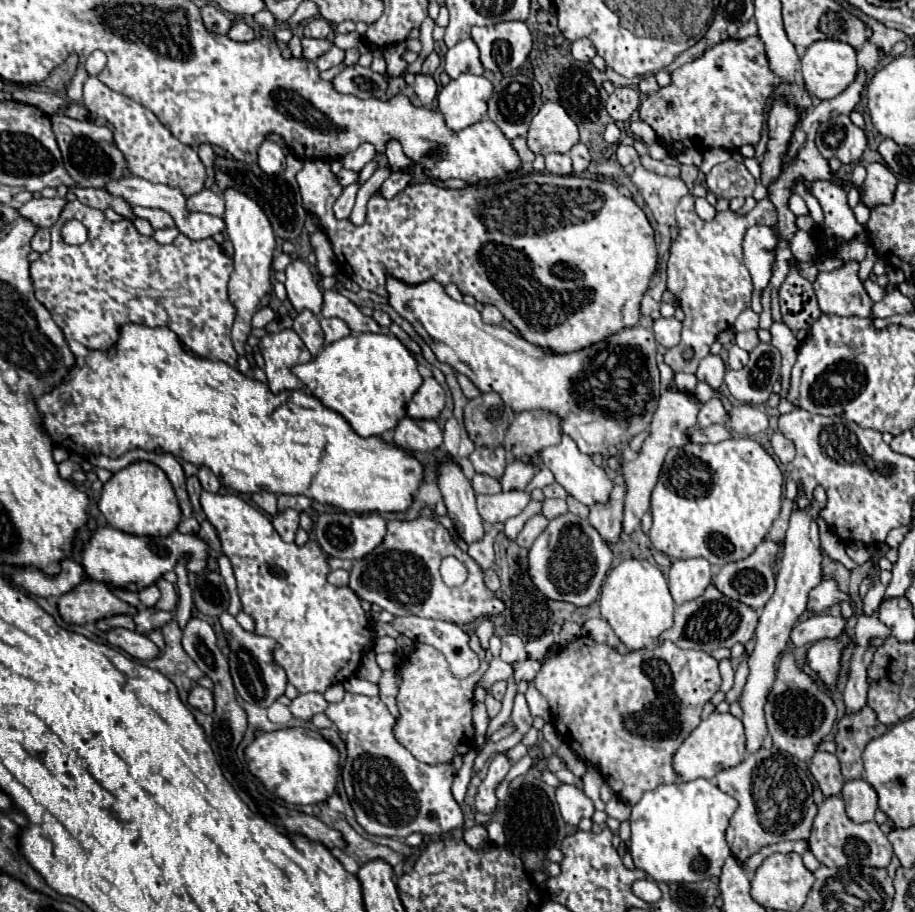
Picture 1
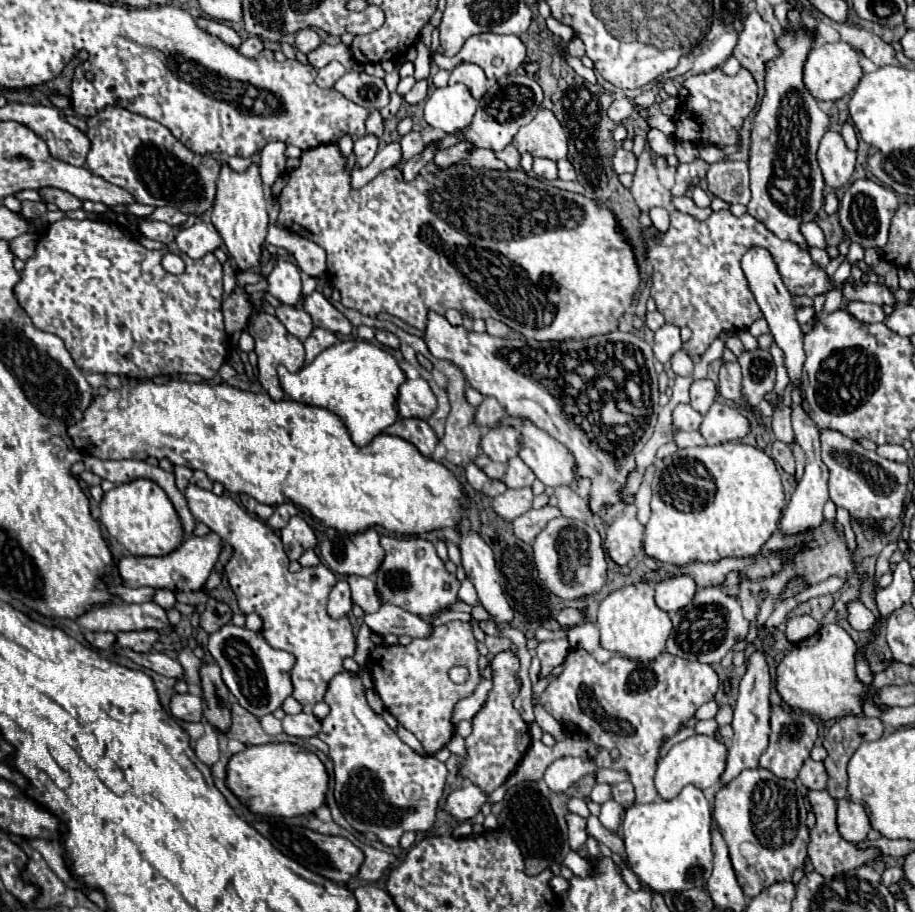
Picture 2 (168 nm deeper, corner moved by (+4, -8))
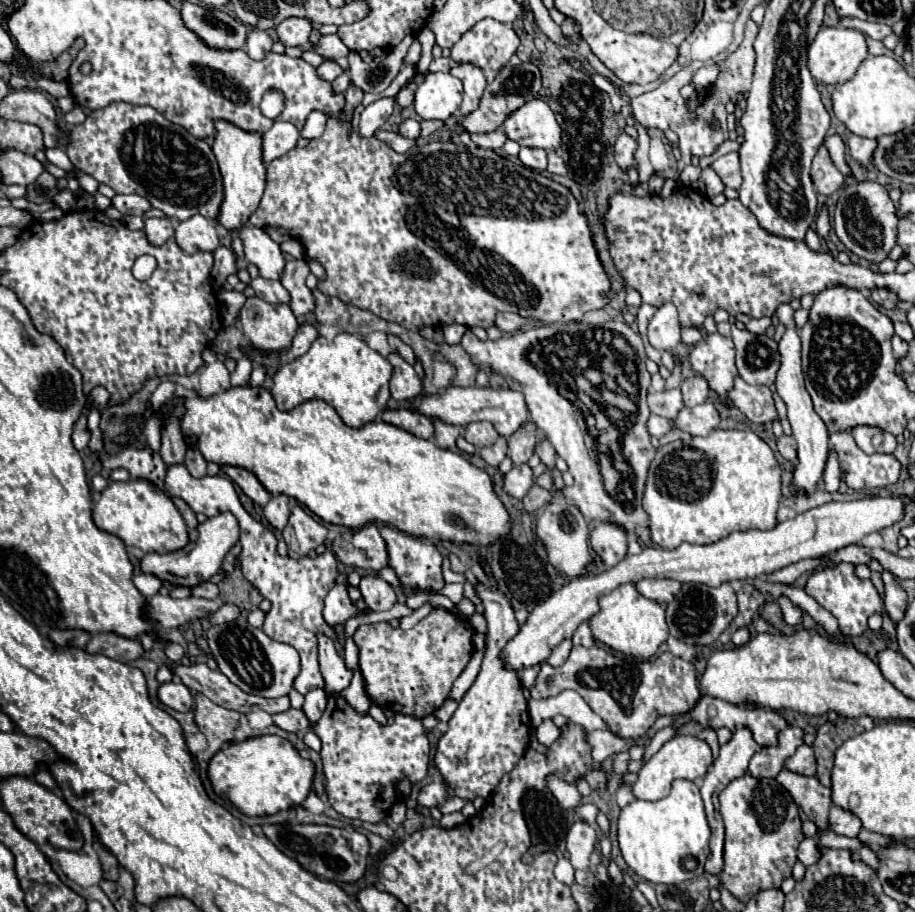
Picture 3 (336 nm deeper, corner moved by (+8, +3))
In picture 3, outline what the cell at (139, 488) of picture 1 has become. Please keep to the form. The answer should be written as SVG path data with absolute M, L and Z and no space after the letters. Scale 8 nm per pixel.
M112 481L102 491L100 501L94 505L92 519L98 529L120 537L128 547L138 547L144 553L168 553L188 545L188 529L180 511L172 499L168 499L150 481Z

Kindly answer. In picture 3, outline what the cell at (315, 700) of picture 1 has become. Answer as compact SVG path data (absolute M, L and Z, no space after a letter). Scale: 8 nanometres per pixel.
M288 709L284 713L276 713L276 715L272 715L272 719L274 719L274 725L278 725L280 729L290 731L290 733L302 733L308 729L308 719L306 719L304 711L298 711L298 709Z

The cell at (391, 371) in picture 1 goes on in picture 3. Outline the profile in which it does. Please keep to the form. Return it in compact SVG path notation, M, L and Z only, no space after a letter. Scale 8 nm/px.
M338 333L330 341L318 337L310 345L308 353L294 359L292 363L282 365L272 375L274 385L270 393L280 411L290 411L308 399L322 399L338 411L346 425L362 427L364 423L374 421L376 415L388 407L390 373L392 365L388 359L370 349L362 337Z

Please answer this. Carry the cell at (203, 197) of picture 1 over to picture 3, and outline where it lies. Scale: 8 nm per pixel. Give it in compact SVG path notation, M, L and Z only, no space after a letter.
M114 195L112 205L122 215L142 215L144 211L150 209L150 203L140 195Z

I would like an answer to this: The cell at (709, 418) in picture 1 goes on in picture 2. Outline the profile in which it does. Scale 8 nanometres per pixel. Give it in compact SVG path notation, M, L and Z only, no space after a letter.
M680 404L680 406L674 408L672 418L674 418L674 424L680 430L692 432L692 430L698 430L700 428L700 418L704 418L704 416L698 410L692 410L692 406L689 404Z

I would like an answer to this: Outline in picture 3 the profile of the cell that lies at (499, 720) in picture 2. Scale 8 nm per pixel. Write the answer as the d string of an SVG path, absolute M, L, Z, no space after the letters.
M488 577L488 585L478 583L476 591L484 603L484 617L488 621L486 655L474 685L462 697L458 709L448 721L448 731L438 739L434 753L434 763L444 777L444 783L454 791L454 797L468 801L474 801L476 797L486 799L496 789L500 779L522 759L530 743L530 717L520 679L516 677L516 671L506 669L498 657L520 625L514 619L508 599L496 587L492 577Z

